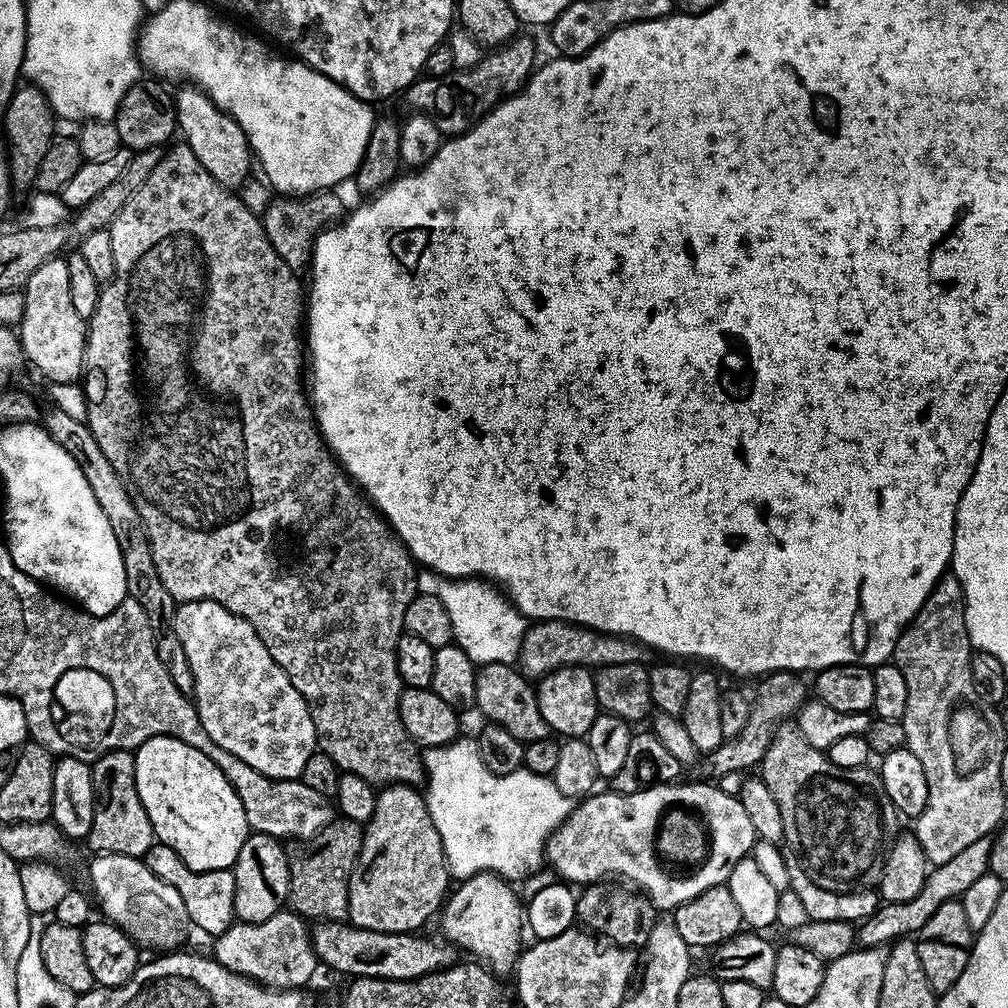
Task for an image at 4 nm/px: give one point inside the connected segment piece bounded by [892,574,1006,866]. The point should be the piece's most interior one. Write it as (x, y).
(961, 752)

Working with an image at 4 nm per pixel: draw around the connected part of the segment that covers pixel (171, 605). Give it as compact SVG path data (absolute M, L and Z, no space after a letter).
M101 449L82 454L78 458L86 458L90 470L84 470L84 476L88 477L90 474L94 474L94 478L88 479L90 488L94 490L94 496L98 498L99 505L102 506L102 510L114 530L114 538L120 540L122 562L126 566L128 596L134 602L138 602L138 606L142 606L142 610L146 610L146 618L150 618L152 641L156 647L156 653L166 666L174 686L178 686L178 690L182 693L191 693L194 678L190 670L190 662L186 662L186 650L182 650L182 642L178 642L178 634L172 625L176 617L178 602L172 597L170 590L166 590L166 586L162 586L162 578L158 578L158 566L154 564L152 541L148 539L148 527L142 522L140 509L136 508L130 498L124 485L124 479L117 474L114 466L110 466L110 462Z

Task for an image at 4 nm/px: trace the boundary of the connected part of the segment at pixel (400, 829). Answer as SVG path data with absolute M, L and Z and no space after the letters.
M399 782L389 783L377 791L372 817L362 828L364 837L360 847L360 857L356 859L356 864L352 867L352 877L348 879L347 919L358 928L375 932L412 934L423 929L420 927L432 915L435 917L441 911L442 901L449 891L448 859L444 853L442 838L428 813L427 799L421 793L419 796L416 791L413 785Z

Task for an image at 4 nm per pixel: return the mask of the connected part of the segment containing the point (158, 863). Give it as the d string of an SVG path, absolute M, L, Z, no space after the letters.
M159 842L153 843L152 849L143 856L147 868L162 882L174 886L178 894L182 894L182 906L186 906L186 914L193 925L196 924L204 932L209 932L212 938L222 935L232 927L236 911L234 910L234 874L232 868L222 870L206 870L195 872L170 846Z

